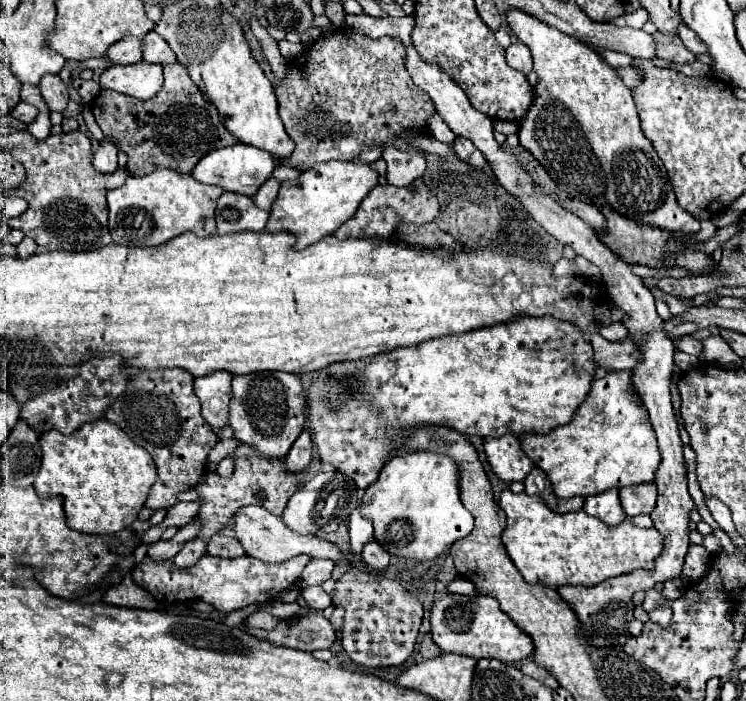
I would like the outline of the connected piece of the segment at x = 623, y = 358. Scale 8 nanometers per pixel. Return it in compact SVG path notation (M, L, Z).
M593 334L591 342L597 366L605 366L609 370L633 370L633 366L637 366L637 346L629 342L629 336L621 342L607 342L601 334Z

